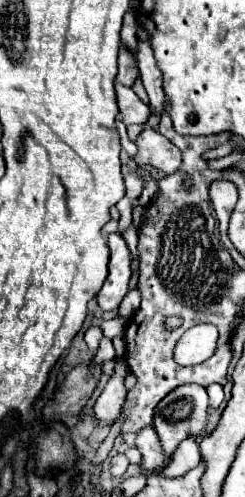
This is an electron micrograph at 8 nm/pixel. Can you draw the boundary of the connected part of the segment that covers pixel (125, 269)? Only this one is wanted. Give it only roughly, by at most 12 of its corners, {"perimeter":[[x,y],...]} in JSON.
{"perimeter":[[109,234],[109,276],[97,294],[103,310],[117,310],[129,290],[131,254]]}

